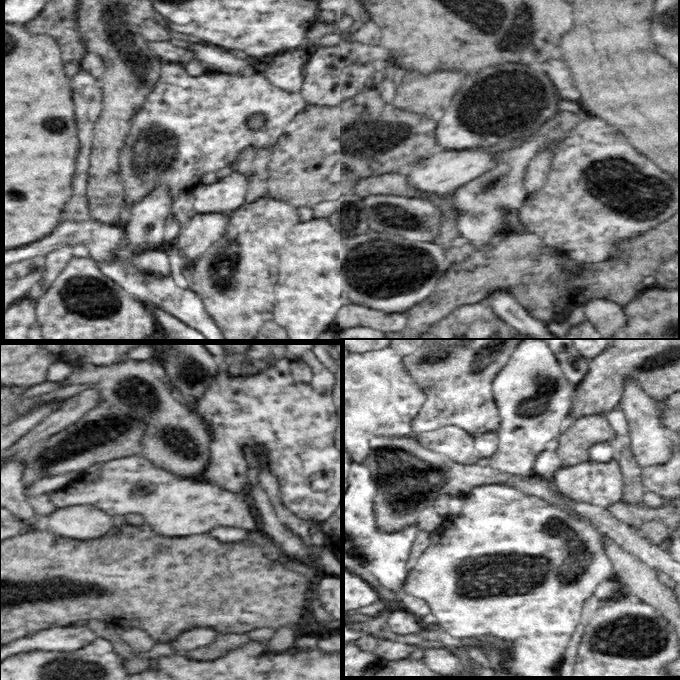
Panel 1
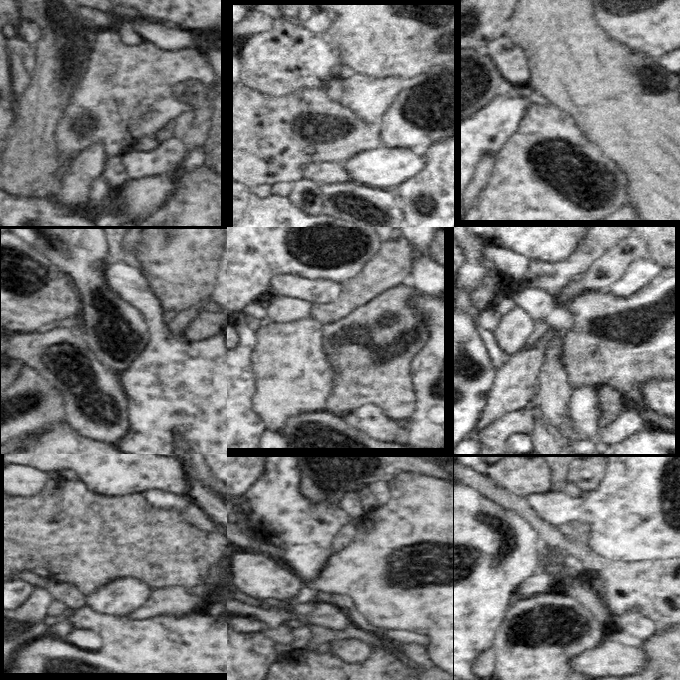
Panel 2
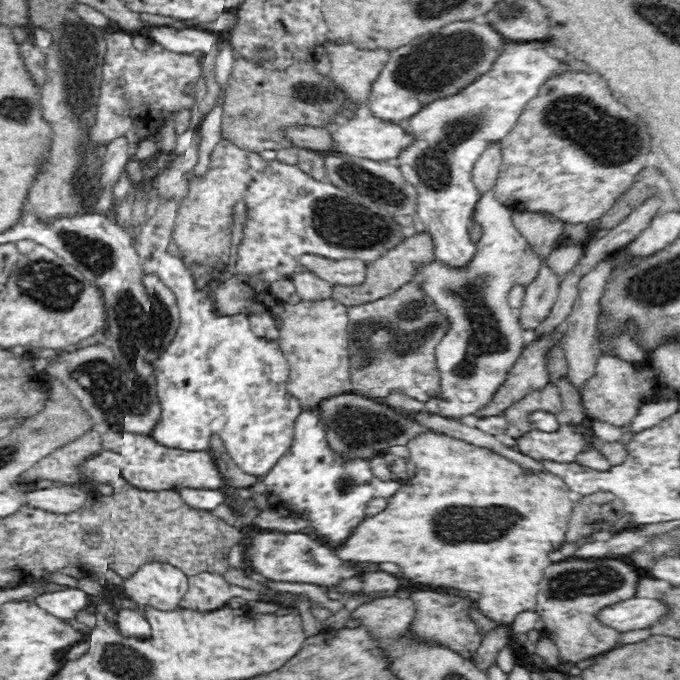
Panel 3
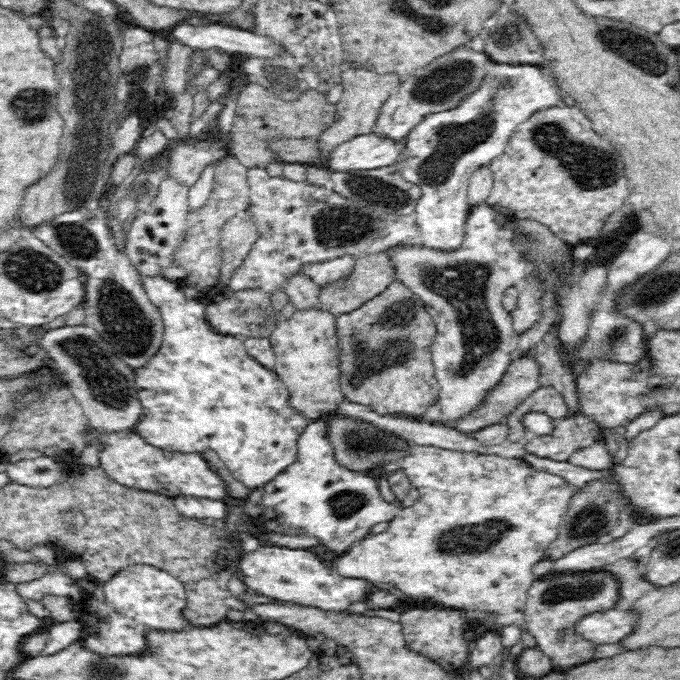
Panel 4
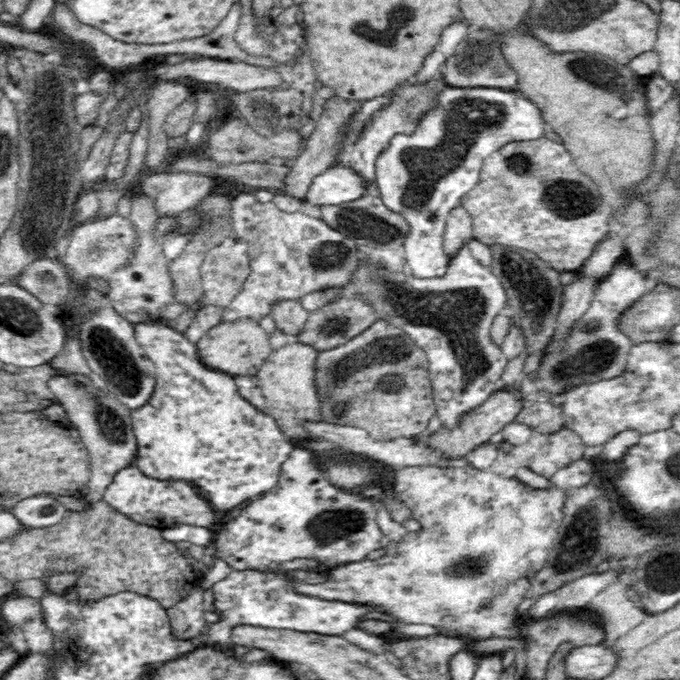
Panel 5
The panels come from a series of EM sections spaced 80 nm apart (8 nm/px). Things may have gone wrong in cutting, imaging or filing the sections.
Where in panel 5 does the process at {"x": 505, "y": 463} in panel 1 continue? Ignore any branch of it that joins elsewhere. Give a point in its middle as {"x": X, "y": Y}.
{"x": 450, "y": 317}

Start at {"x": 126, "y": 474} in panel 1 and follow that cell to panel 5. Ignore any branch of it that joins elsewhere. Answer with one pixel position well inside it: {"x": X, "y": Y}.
{"x": 159, "y": 503}

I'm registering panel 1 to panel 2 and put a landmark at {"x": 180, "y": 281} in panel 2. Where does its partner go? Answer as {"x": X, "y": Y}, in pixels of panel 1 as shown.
{"x": 239, "y": 308}

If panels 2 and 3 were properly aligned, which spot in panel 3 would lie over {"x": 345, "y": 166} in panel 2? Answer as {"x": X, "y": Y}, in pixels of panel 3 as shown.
{"x": 346, "y": 135}

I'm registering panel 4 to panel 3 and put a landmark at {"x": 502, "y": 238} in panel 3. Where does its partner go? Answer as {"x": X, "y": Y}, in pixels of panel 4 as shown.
{"x": 493, "y": 239}

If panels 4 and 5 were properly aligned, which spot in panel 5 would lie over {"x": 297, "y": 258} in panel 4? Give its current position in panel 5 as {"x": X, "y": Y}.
{"x": 290, "y": 291}

